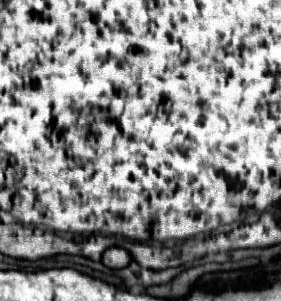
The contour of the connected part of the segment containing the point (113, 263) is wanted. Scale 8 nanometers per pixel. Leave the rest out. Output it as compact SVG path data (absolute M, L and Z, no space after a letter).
M110 247L104 251L102 255L102 263L110 269L120 269L120 267L126 267L130 263L130 253L122 247Z

